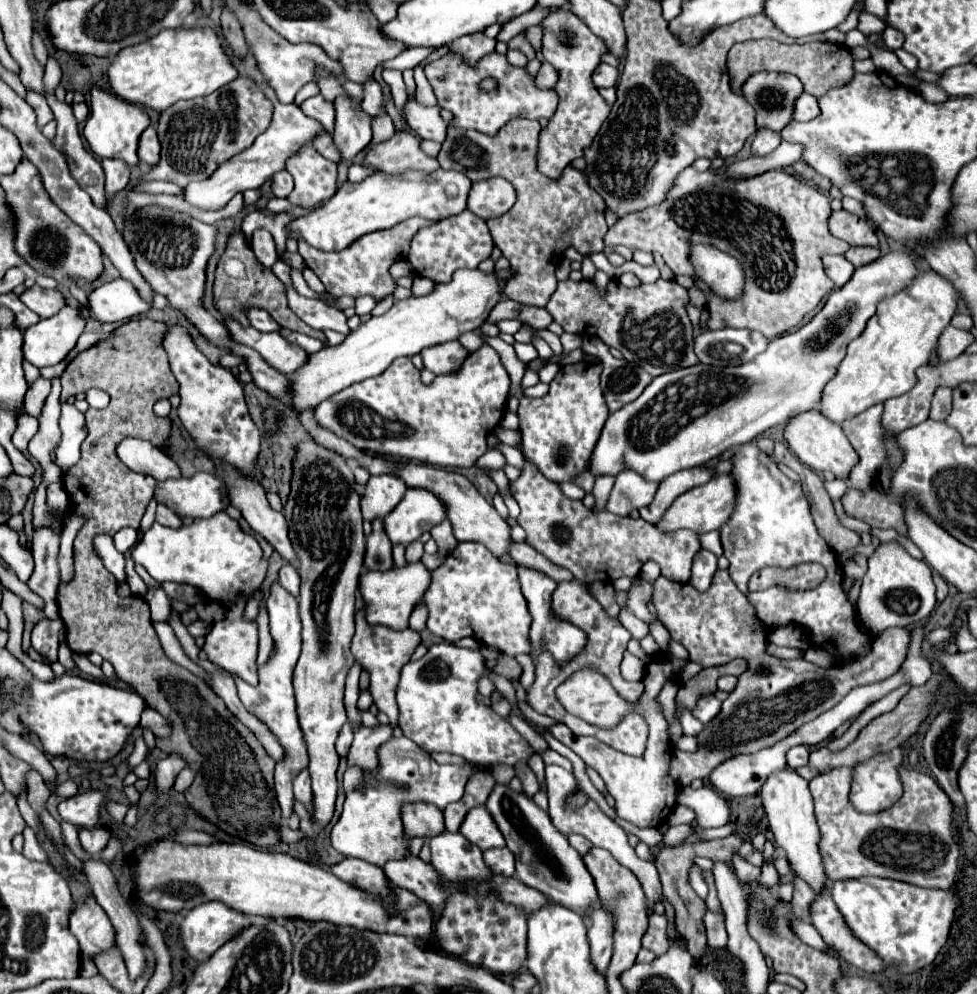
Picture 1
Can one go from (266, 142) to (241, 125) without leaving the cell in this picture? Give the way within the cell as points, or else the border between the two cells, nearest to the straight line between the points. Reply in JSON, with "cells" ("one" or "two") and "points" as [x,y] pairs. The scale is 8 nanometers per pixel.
{"cells":"two","points":[[188,184],[211,177],[225,161],[251,147],[255,139],[267,130],[272,121],[274,105],[264,94],[263,88]]}

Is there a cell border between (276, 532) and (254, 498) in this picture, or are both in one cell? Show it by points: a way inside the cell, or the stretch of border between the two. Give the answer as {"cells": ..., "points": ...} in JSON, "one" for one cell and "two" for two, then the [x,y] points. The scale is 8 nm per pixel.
{"cells":"one","points":[[265,515]]}

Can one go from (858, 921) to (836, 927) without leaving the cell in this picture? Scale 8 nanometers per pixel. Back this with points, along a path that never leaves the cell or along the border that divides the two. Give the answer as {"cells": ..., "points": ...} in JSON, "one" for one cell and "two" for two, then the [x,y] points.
{"cells":"two","points":[[833,900],[839,911],[843,914],[847,925],[851,928],[852,934],[855,934],[856,938],[860,939],[860,942],[870,947]]}

